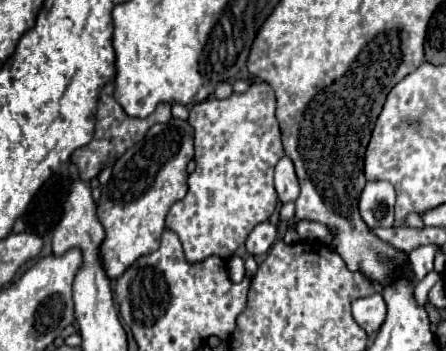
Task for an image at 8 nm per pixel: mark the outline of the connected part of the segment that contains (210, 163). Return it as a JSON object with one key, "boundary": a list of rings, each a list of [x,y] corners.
{"boundary":[[[253,82],[251,88],[249,88],[245,94],[233,94],[233,96],[225,98],[225,100],[207,98],[207,100],[195,104],[195,106],[191,108],[191,112],[189,112],[189,120],[187,120],[187,122],[189,122],[189,124],[193,126],[193,130],[195,130],[195,162],[197,162],[197,166],[195,166],[193,174],[189,176],[189,192],[187,192],[187,196],[185,196],[183,200],[175,202],[175,204],[171,206],[171,210],[169,210],[169,214],[167,214],[167,228],[173,230],[173,232],[179,236],[179,240],[183,242],[185,254],[187,254],[187,260],[189,260],[189,262],[201,262],[201,260],[205,260],[207,256],[213,256],[213,254],[215,254],[215,256],[221,256],[221,258],[227,258],[227,256],[231,256],[231,254],[245,242],[247,234],[249,234],[257,224],[269,220],[269,216],[275,212],[275,208],[277,208],[277,204],[279,204],[277,194],[275,194],[275,188],[273,188],[273,166],[275,166],[275,164],[279,162],[279,158],[283,156],[283,146],[281,146],[279,122],[277,122],[277,118],[275,118],[275,92],[273,92],[273,88],[271,88],[267,82]]]}

